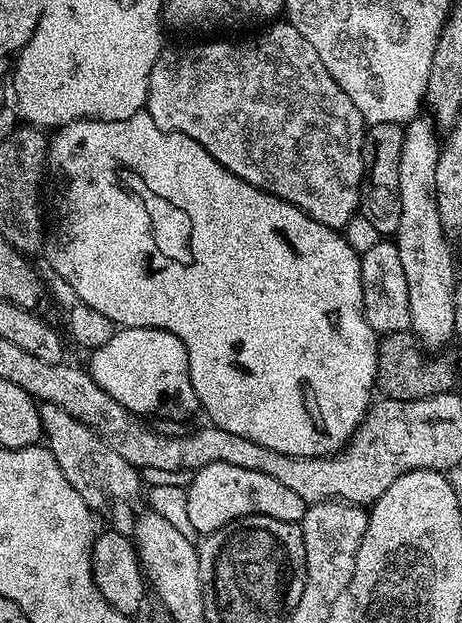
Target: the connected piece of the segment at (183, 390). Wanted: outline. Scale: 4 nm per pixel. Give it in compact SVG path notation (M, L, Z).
M121 327L103 347L92 350L90 357L93 358L87 362L87 368L95 383L132 413L185 421L193 412L198 412L195 387L189 374L189 356L175 334L165 329Z

